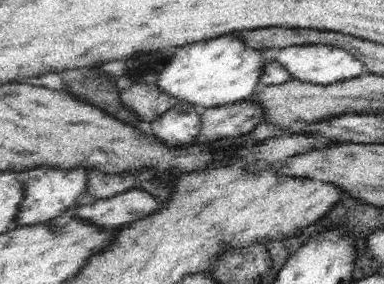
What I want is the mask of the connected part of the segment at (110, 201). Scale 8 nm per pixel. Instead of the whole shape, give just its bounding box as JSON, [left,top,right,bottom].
[64,189,163,228]

